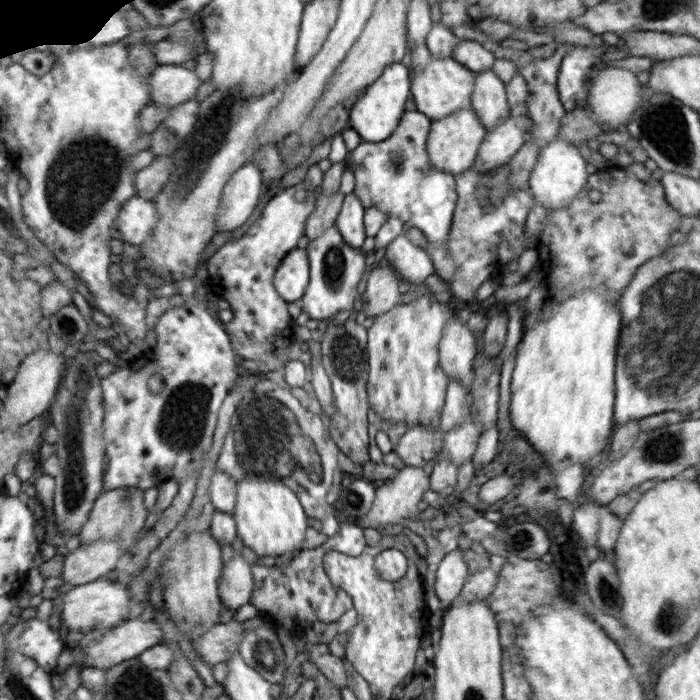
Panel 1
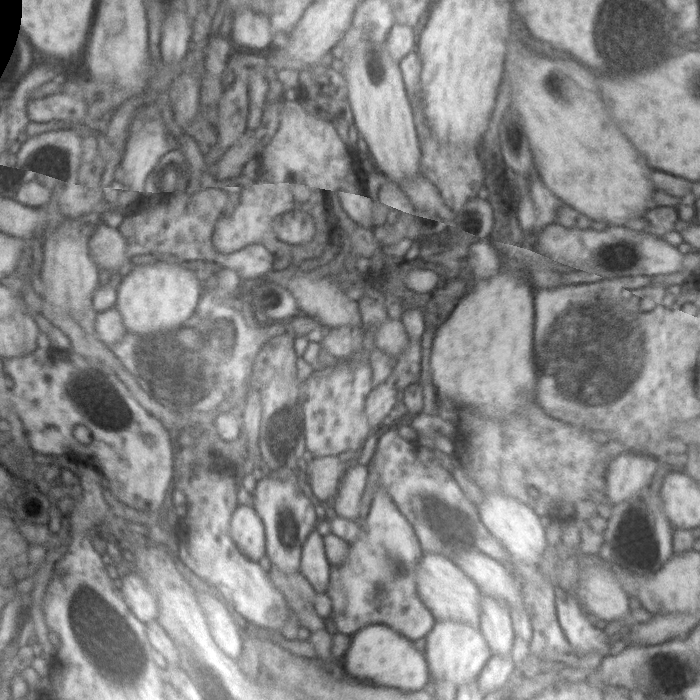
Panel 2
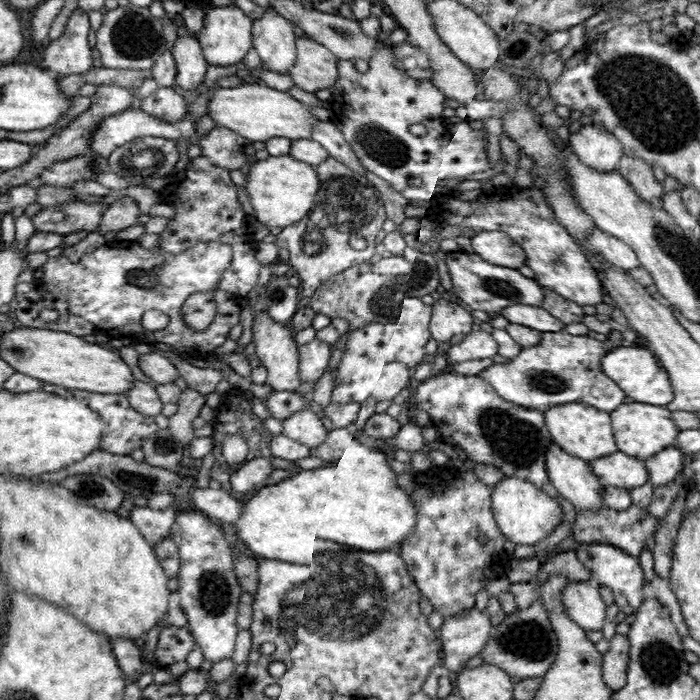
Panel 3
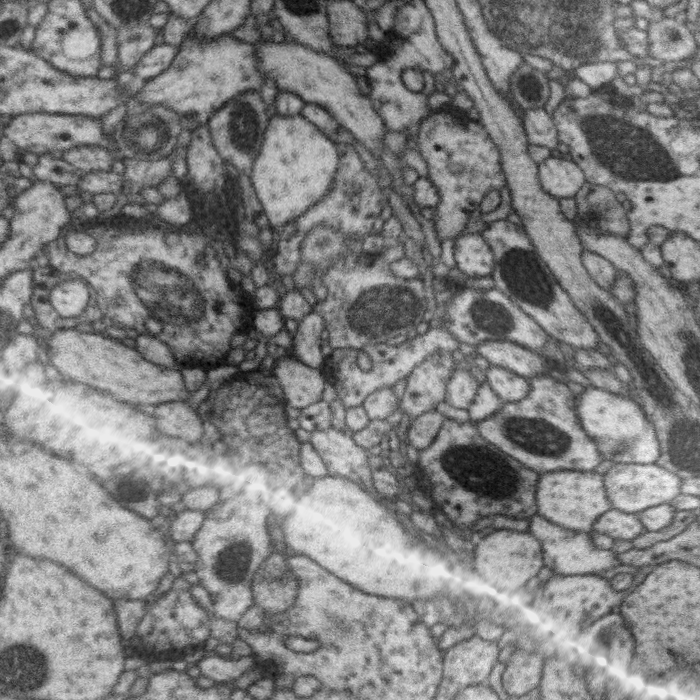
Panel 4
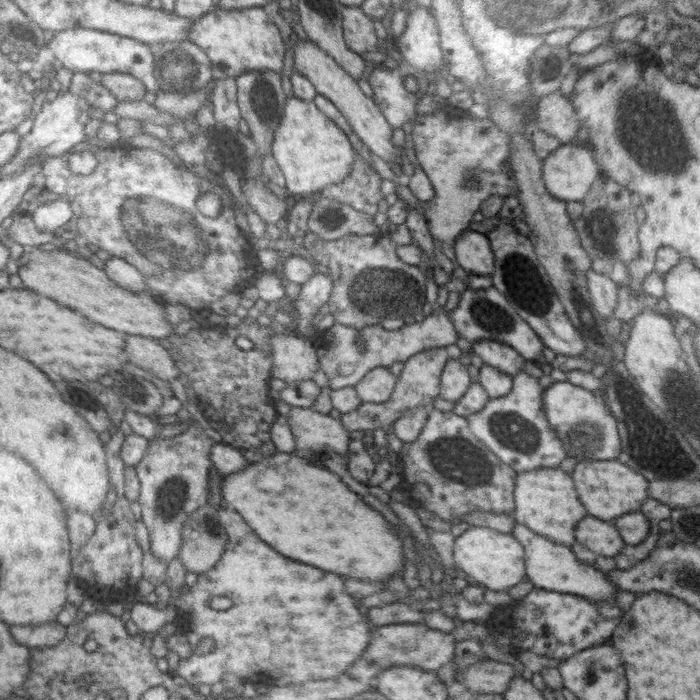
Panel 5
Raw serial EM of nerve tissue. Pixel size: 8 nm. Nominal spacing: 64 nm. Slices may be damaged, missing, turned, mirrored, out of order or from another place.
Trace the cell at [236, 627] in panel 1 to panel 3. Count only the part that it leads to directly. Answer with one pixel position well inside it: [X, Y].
[165, 105]

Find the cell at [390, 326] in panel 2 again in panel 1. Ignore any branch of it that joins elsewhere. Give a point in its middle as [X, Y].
[459, 447]

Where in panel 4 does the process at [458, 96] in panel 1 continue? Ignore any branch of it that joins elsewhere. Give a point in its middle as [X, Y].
[640, 488]

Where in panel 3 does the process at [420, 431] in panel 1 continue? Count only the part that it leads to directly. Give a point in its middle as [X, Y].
[314, 359]

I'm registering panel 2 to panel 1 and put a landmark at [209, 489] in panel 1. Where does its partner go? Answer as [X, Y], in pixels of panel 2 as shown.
[97, 329]

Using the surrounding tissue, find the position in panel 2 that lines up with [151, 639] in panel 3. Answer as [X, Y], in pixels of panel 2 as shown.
[651, 203]

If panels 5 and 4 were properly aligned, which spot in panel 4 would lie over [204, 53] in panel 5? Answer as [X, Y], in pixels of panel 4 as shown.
[173, 108]

